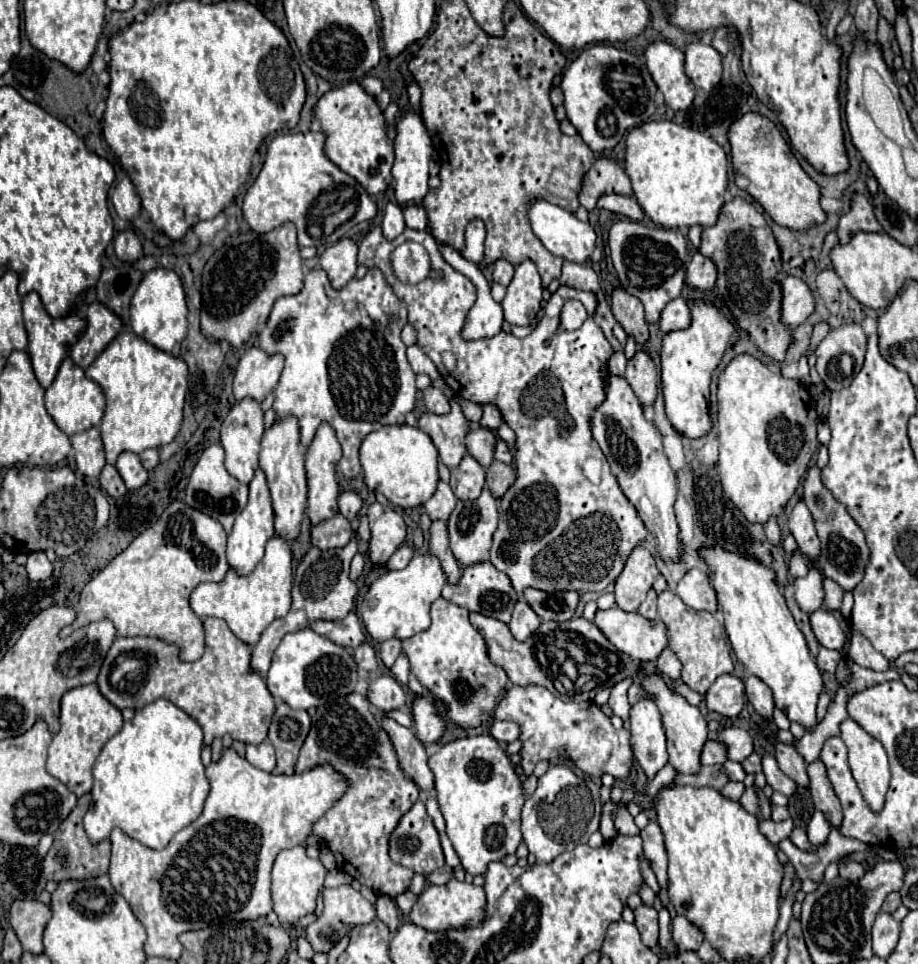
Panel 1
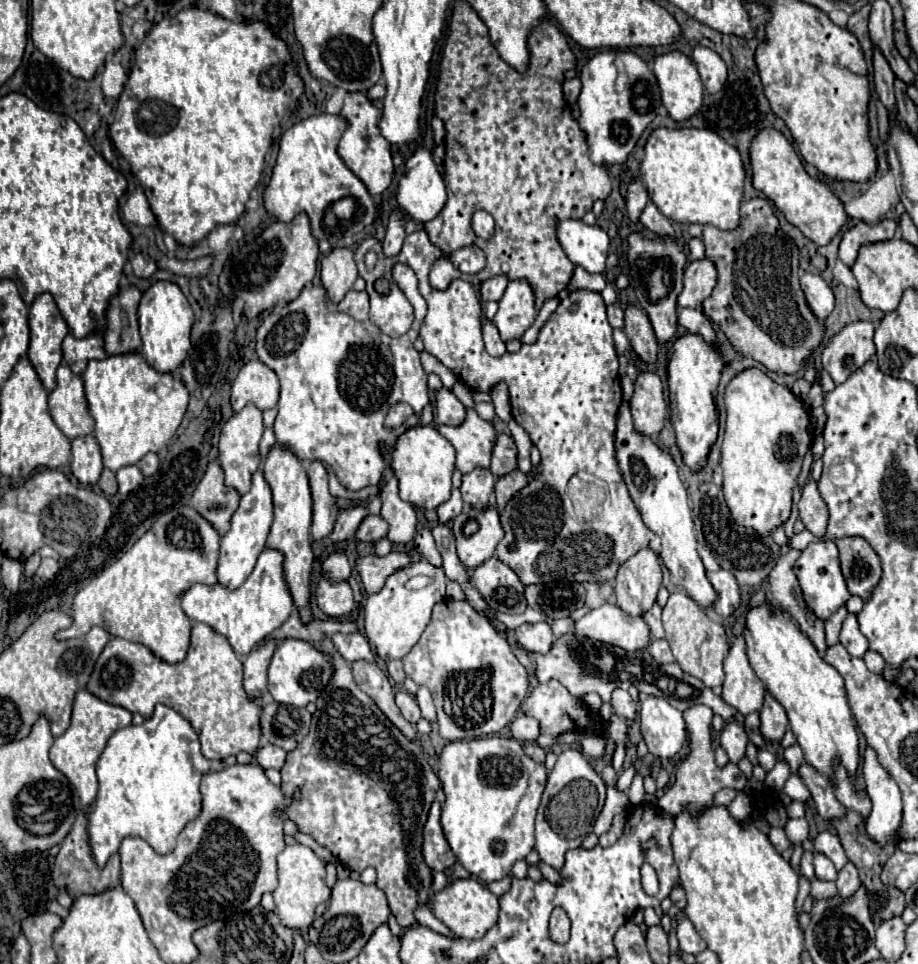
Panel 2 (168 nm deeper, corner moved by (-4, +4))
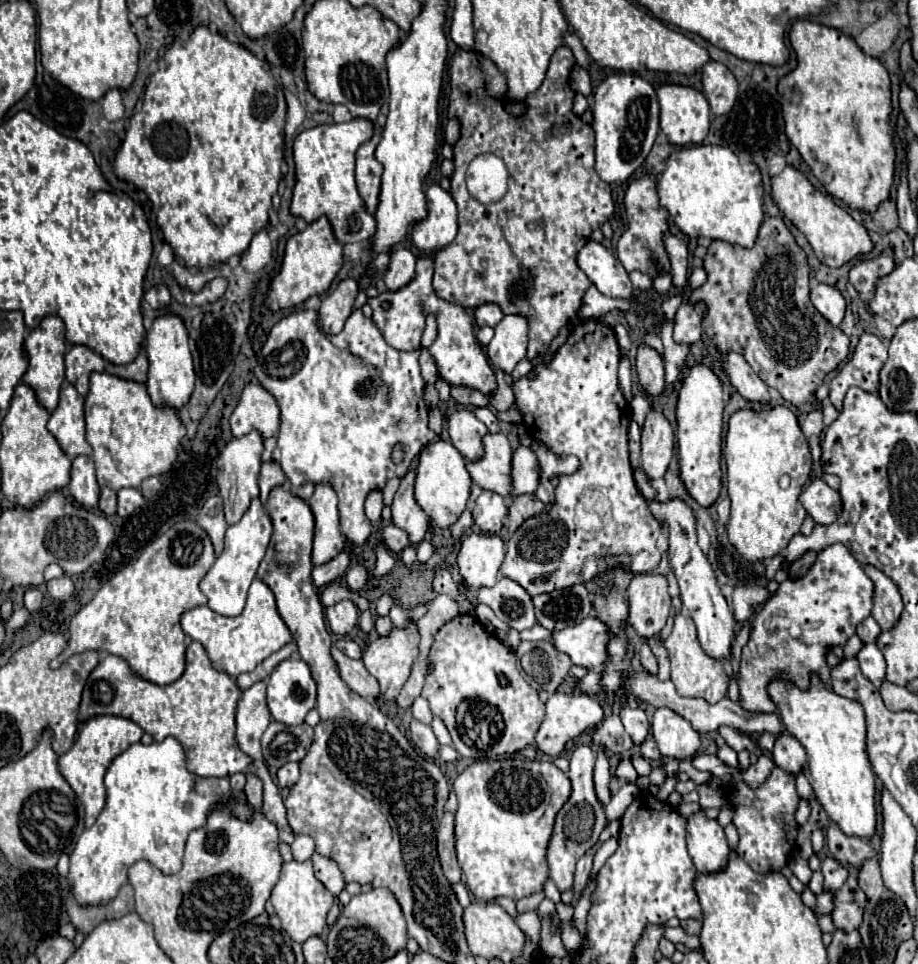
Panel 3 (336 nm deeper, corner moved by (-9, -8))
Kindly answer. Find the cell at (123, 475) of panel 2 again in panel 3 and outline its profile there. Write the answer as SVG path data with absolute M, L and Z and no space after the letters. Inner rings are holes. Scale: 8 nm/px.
M123 488L117 492L117 496L119 496L119 504L117 504L119 516L129 516L133 510L145 504L145 498L137 488Z

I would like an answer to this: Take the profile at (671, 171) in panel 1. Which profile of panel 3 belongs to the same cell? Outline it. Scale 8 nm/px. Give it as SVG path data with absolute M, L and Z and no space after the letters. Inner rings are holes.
M685 146L675 150L665 160L665 170L657 176L657 194L661 206L667 208L675 226L691 236L691 238L711 238L711 240L725 240L743 248L751 248L755 244L759 226L763 222L763 184L759 168L753 162L741 164L737 156L727 146Z

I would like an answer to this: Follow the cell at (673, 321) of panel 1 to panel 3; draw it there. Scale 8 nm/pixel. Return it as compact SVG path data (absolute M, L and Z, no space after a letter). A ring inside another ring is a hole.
M727 352L723 358L723 368L731 380L731 384L737 388L737 392L751 402L769 402L767 384L761 382L761 378L751 370L751 366L745 362L745 358L737 352Z

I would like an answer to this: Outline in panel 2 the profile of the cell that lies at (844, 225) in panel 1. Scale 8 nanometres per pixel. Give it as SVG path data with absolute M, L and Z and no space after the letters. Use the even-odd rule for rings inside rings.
M884 220L878 224L856 224L854 228L846 230L840 242L840 260L852 268L856 262L858 250L866 244L876 244L884 240L892 240L896 236L896 222L894 220Z

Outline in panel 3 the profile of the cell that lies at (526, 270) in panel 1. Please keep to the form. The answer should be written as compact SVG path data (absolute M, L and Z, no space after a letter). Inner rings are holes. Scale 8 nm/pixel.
M503 316L495 326L493 340L487 344L489 362L503 372L511 372L527 354L527 334L529 320L525 316Z

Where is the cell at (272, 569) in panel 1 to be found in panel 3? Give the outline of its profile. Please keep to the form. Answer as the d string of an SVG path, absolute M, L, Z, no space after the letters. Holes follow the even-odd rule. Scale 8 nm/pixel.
M259 578L253 580L245 610L239 616L217 616L217 612L213 612L209 606L197 606L181 616L181 628L189 638L205 646L215 668L227 672L233 678L241 672L253 672L259 662L263 662L267 656L293 640L289 628L285 628L285 622L277 612L277 602L271 588Z

